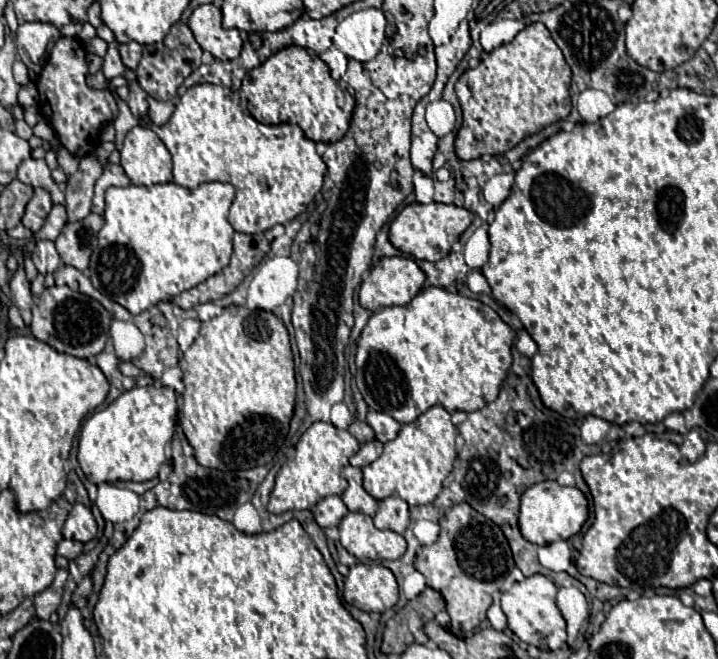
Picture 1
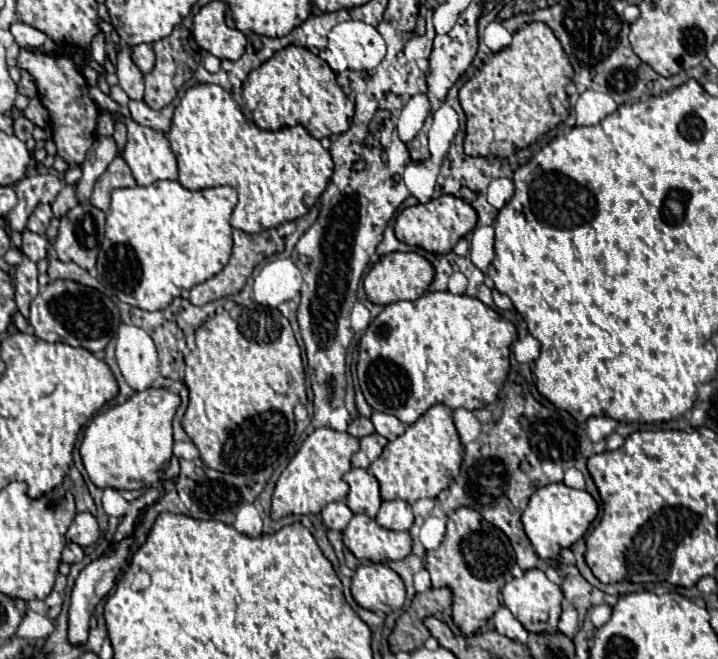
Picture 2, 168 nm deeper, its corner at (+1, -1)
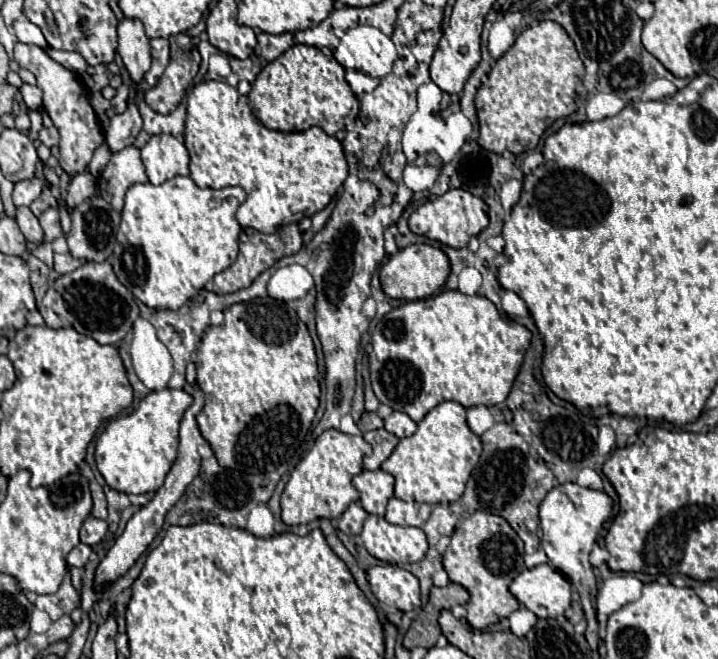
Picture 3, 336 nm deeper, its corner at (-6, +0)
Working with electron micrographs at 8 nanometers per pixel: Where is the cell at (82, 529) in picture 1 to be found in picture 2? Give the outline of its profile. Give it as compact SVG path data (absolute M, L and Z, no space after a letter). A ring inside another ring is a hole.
M76 513L66 539L80 545L80 547L88 547L92 545L96 539L100 537L100 529L98 529L98 521L94 515L90 513Z

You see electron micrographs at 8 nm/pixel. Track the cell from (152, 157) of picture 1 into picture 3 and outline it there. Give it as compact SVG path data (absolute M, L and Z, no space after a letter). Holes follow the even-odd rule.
M169 134L151 136L141 148L141 162L153 186L159 186L173 176L189 176L187 148Z

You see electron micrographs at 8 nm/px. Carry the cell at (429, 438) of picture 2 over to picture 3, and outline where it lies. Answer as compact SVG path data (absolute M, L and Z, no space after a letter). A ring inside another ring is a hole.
M441 402L419 422L419 430L413 436L399 440L393 454L381 464L381 470L389 472L395 478L395 498L401 498L405 502L413 500L427 504L455 502L461 498L465 482L471 476L471 470L475 468L479 454L481 454L481 440L469 430L465 422L465 408L459 402Z

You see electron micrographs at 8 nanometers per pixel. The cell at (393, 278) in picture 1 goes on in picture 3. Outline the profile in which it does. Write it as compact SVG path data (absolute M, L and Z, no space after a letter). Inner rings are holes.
M413 244L407 248L401 248L397 254L389 256L379 272L381 288L389 298L397 300L421 300L427 296L433 296L447 280L451 268L449 258L429 244Z

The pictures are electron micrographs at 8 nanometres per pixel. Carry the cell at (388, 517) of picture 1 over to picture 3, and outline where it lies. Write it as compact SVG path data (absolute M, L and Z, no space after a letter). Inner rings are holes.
M399 498L389 500L385 520L397 526L423 526L423 518L419 516L419 510L413 504L407 504Z

